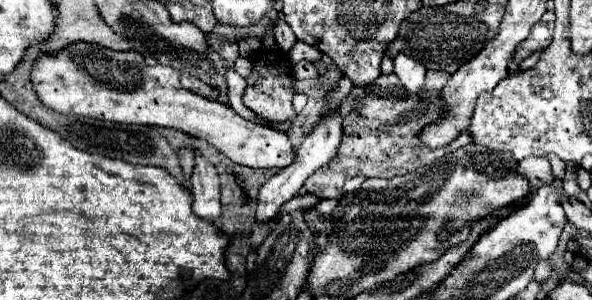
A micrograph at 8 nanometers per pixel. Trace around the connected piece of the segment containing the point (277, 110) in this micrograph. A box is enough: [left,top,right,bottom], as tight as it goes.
[242,53,296,123]

